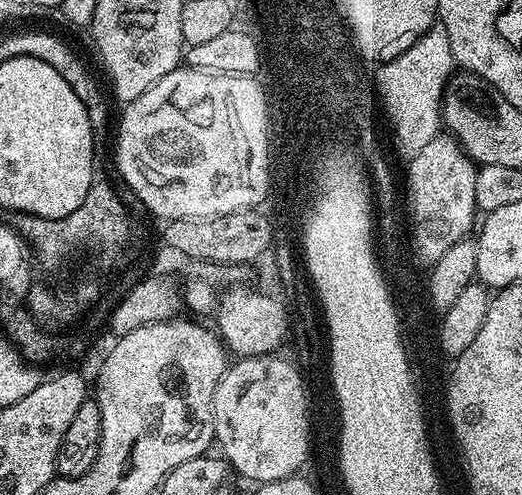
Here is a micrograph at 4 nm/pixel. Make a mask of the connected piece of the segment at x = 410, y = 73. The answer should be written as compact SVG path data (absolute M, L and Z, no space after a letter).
M442 29L426 31L417 42L409 45L405 53L392 59L390 67L380 72L380 87L384 98L395 119L396 131L399 135L400 156L410 161L414 155L421 153L433 137L440 134L443 121L443 94L447 82L456 74L457 64L453 57L453 49L449 45L449 37Z

